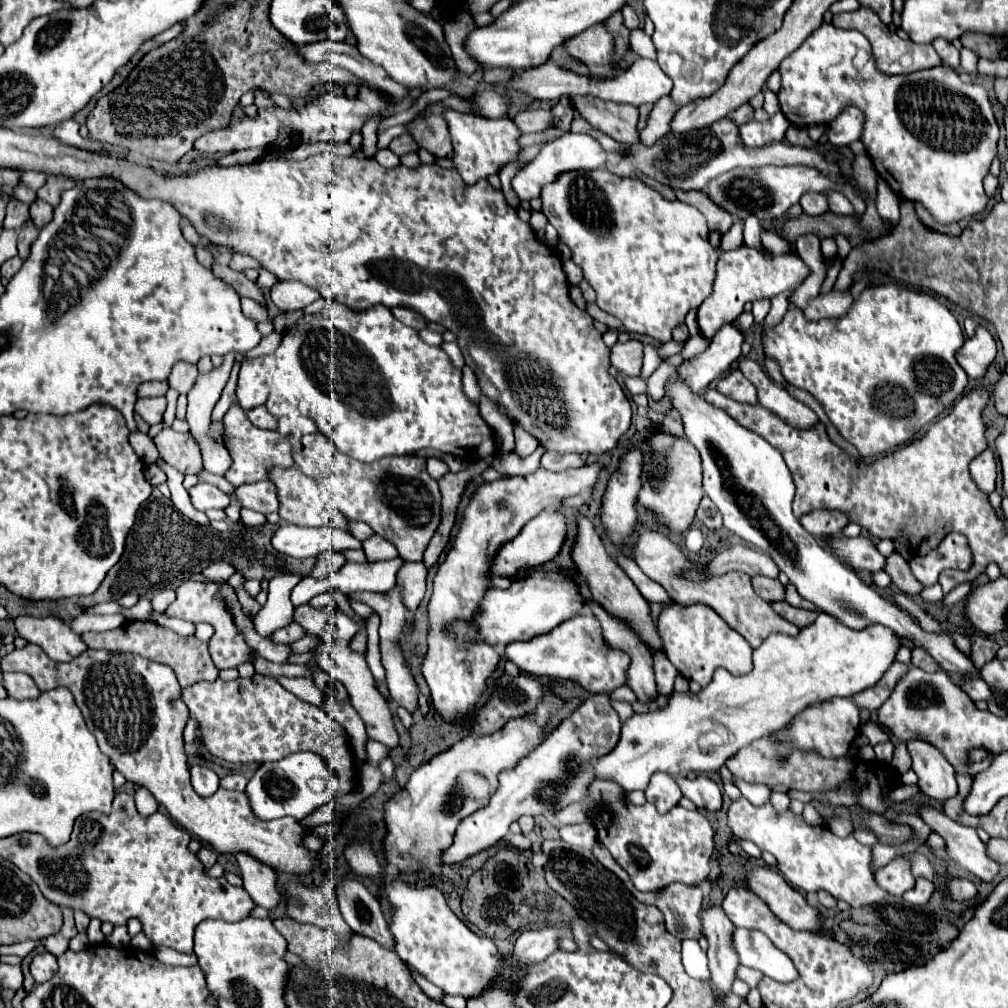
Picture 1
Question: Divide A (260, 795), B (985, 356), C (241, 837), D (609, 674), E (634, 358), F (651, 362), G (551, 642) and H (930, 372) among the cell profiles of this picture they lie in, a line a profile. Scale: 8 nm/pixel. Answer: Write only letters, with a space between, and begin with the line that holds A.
A
B
C
D G
E
F
H

